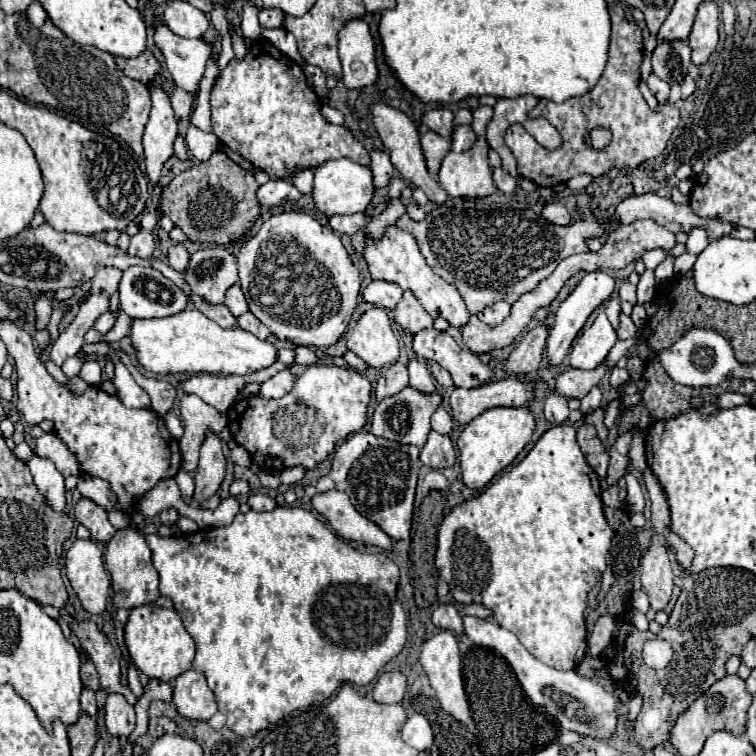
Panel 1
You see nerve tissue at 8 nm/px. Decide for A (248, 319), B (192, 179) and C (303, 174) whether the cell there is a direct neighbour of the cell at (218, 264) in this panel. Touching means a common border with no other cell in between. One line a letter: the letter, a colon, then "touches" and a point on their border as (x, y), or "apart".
A: apart
B: touches (217, 245)
C: apart

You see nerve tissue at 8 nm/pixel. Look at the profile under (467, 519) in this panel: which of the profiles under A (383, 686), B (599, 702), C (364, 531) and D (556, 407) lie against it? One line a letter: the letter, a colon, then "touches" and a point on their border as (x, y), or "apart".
A: apart
B: touches (527, 649)
C: apart
D: touches (559, 423)

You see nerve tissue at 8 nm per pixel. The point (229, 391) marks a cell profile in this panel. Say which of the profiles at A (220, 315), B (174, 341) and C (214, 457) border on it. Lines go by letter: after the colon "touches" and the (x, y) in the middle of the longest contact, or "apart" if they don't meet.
A: apart
B: touches (228, 374)
C: apart

